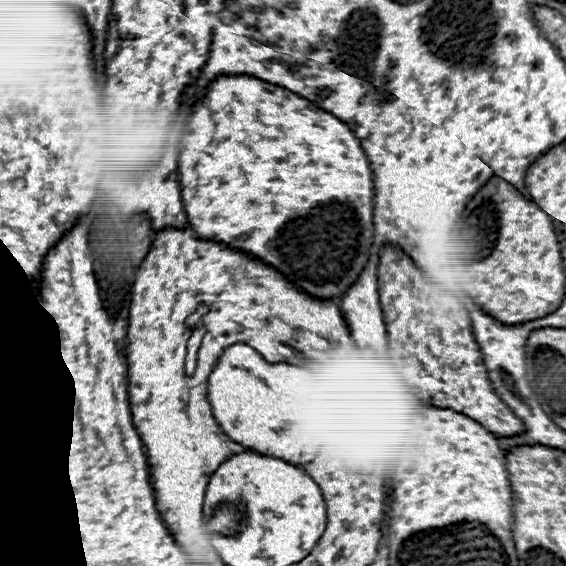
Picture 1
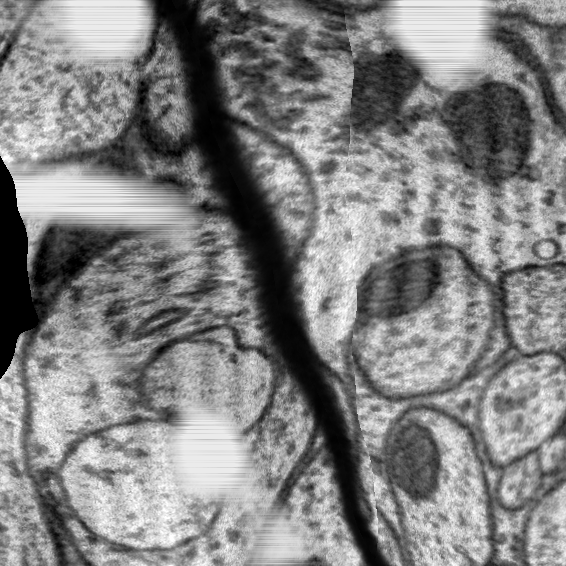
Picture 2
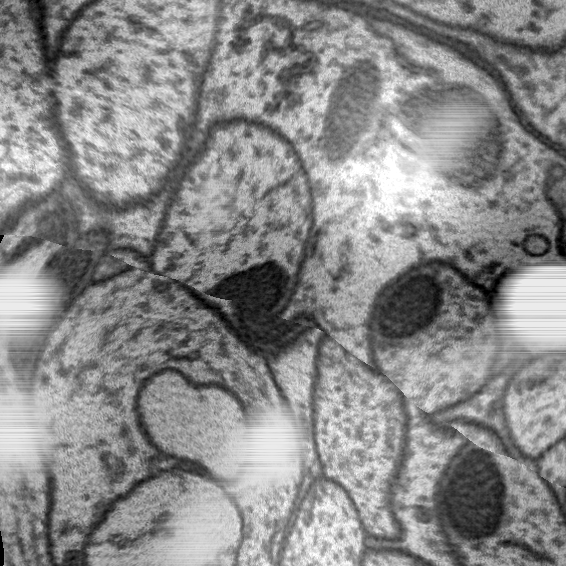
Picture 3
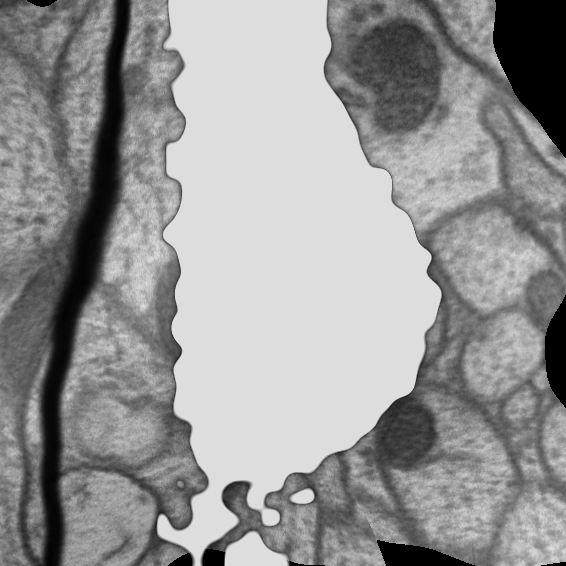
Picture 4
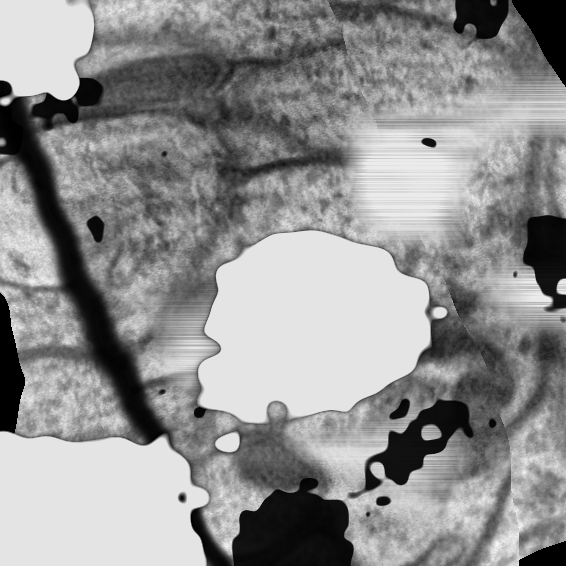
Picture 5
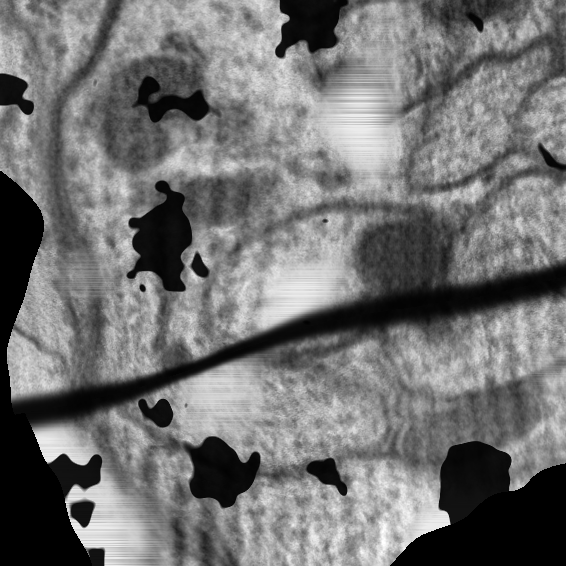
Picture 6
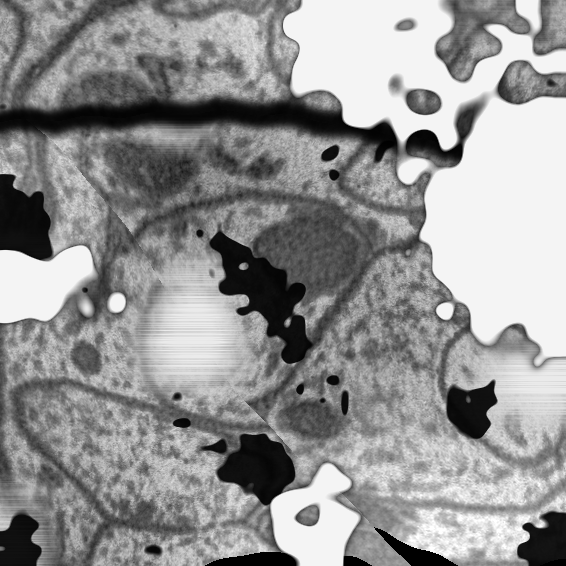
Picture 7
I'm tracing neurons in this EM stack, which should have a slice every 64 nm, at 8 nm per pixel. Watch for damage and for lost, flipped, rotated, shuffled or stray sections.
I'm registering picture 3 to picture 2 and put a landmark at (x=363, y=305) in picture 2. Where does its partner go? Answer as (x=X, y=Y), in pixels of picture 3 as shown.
(x=383, y=322)

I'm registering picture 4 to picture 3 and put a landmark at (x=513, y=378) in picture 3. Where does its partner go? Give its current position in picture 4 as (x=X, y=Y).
(x=466, y=338)

